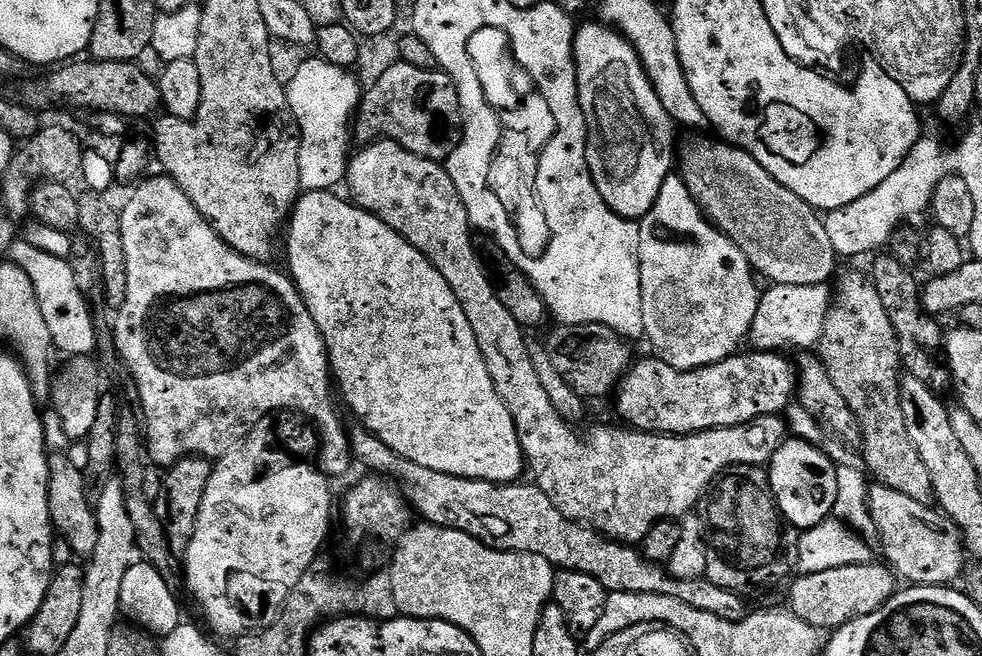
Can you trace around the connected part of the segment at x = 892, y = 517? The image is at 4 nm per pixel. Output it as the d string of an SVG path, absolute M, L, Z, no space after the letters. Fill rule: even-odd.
M873 483L868 493L868 509L876 527L883 559L901 581L912 586L935 584L952 586L966 572L966 549L960 527L935 507L928 507L898 490Z

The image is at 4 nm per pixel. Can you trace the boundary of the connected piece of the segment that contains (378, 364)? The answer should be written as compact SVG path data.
M335 191L304 192L297 200L295 208L286 225L286 240L288 236L288 268L292 280L299 290L301 298L306 302L314 322L324 339L324 345L328 351L328 362L331 375L340 383L340 392L344 395L346 403L352 407L352 412L357 416L359 423L367 428L386 446L390 446L402 458L410 462L418 462L418 466L426 466L430 470L438 470L442 474L461 476L471 480L485 480L495 484L515 484L525 475L526 461L524 451L518 438L518 430L514 426L514 418L510 410L498 398L498 390L494 390L494 382L486 370L486 358L482 358L482 350L478 350L478 338L474 338L474 329L466 318L466 310L454 298L454 290L434 270L434 266L421 254L417 248L410 246L406 238L402 238L386 222L382 222L374 214L362 210L353 204L351 199Z

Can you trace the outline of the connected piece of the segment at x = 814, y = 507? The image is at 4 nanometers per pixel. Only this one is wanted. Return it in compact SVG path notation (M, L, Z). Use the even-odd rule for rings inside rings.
M799 438L785 439L784 445L777 450L774 458L770 461L767 473L768 481L772 484L772 493L776 504L789 524L794 525L798 530L813 528L835 513L836 499L838 498L837 467L836 463L824 453L823 447Z

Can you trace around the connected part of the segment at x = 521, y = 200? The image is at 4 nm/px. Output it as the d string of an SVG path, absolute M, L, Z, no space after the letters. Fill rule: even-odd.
M504 132L500 149L495 149L492 163L488 165L488 185L498 194L498 202L506 206L508 217L516 227L516 237L527 256L540 256L548 248L550 226L546 214L540 205L538 195L538 166L540 153L534 150L533 144L524 144L523 139L514 132Z

